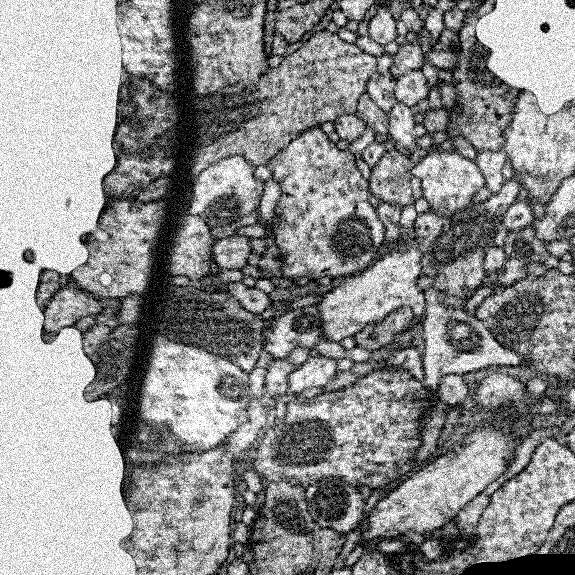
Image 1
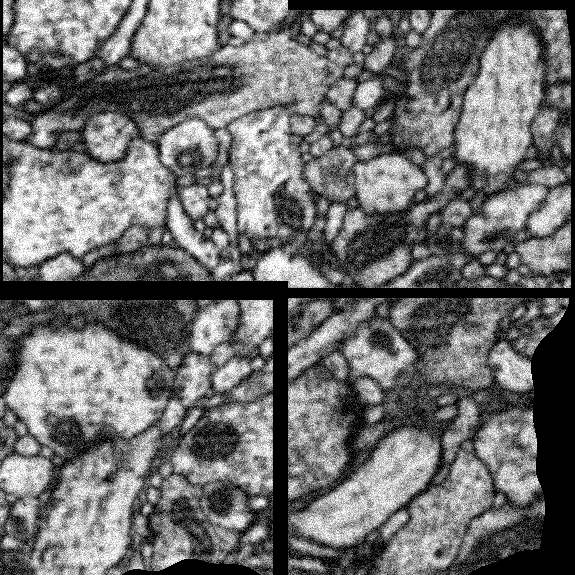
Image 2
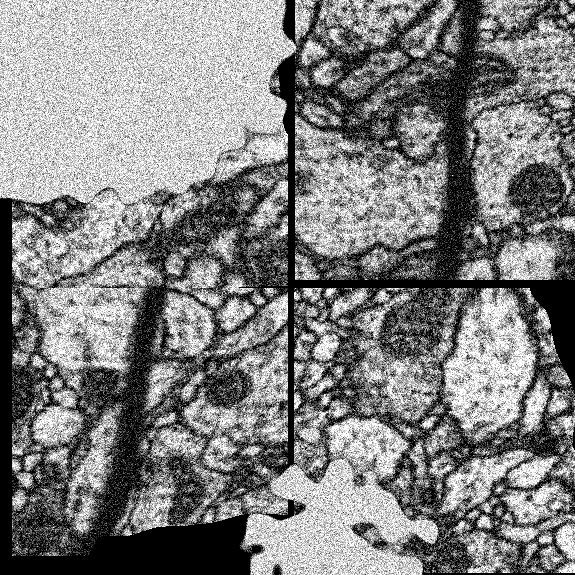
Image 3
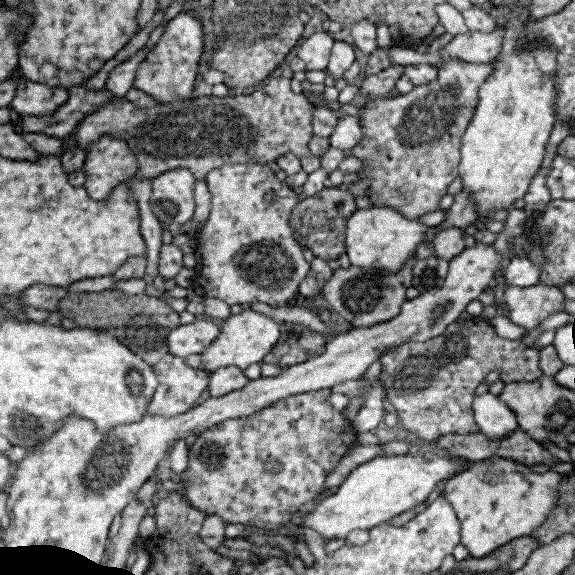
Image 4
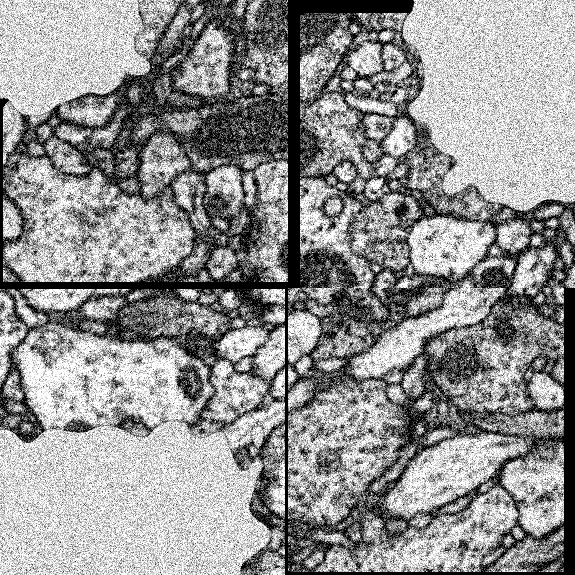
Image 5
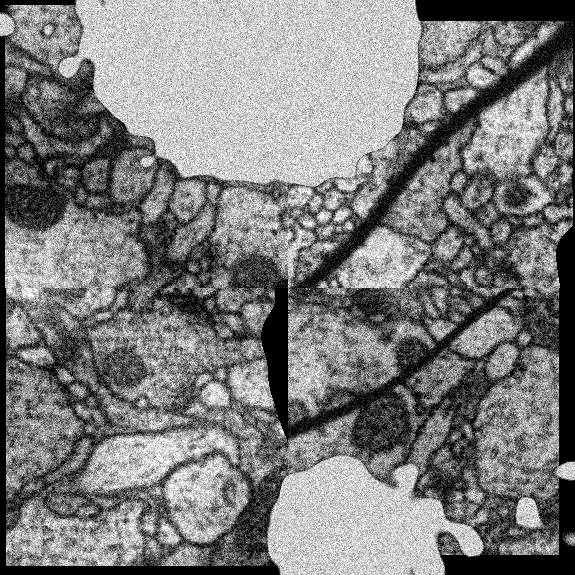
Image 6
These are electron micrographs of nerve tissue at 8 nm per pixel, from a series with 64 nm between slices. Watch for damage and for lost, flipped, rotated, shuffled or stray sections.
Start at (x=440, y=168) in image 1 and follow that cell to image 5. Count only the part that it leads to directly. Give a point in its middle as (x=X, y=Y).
(x=444, y=246)

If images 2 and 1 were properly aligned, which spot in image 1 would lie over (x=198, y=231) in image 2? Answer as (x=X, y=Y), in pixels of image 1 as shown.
(x=235, y=281)

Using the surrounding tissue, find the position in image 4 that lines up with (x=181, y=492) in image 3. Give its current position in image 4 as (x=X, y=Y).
(x=189, y=571)

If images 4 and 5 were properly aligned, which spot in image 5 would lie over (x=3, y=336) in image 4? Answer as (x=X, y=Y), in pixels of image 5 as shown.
(x=59, y=353)

